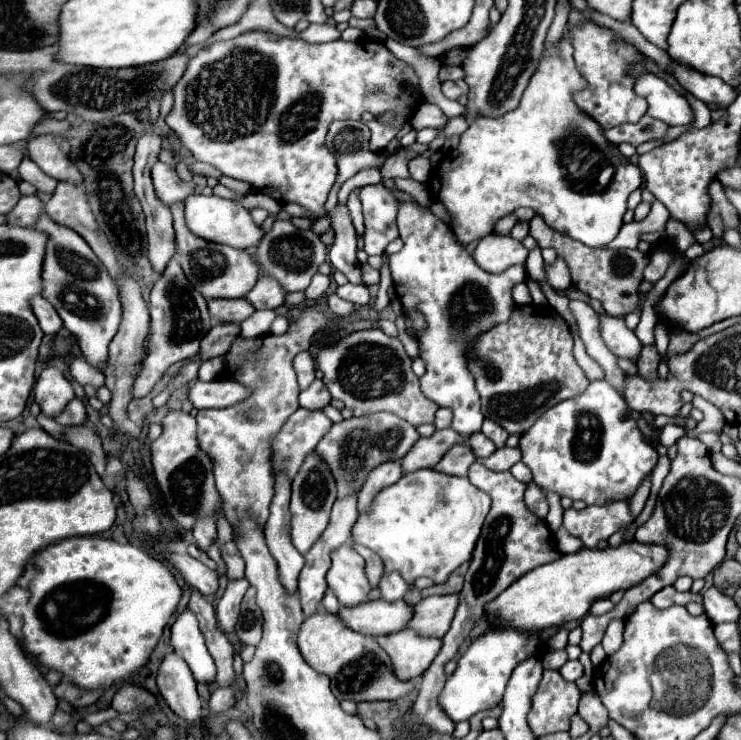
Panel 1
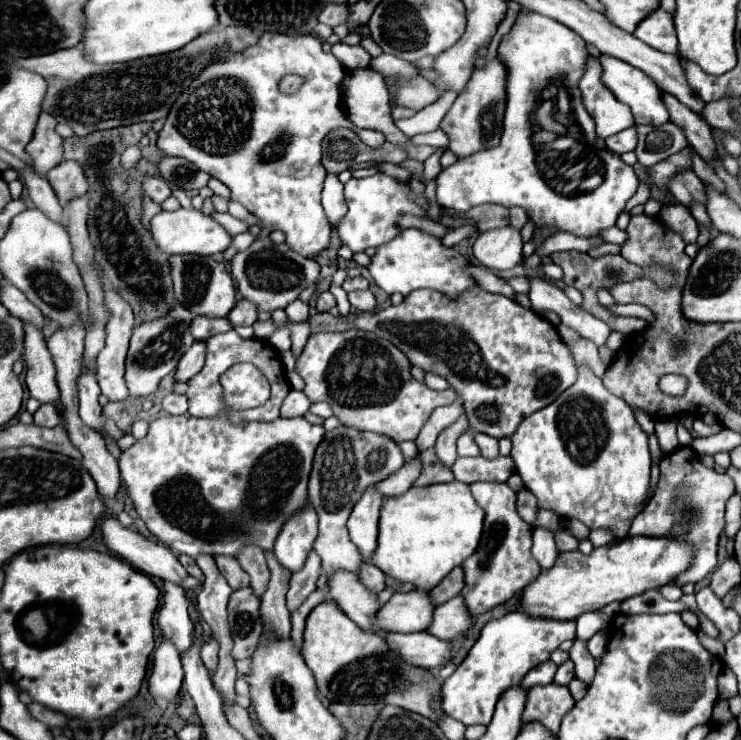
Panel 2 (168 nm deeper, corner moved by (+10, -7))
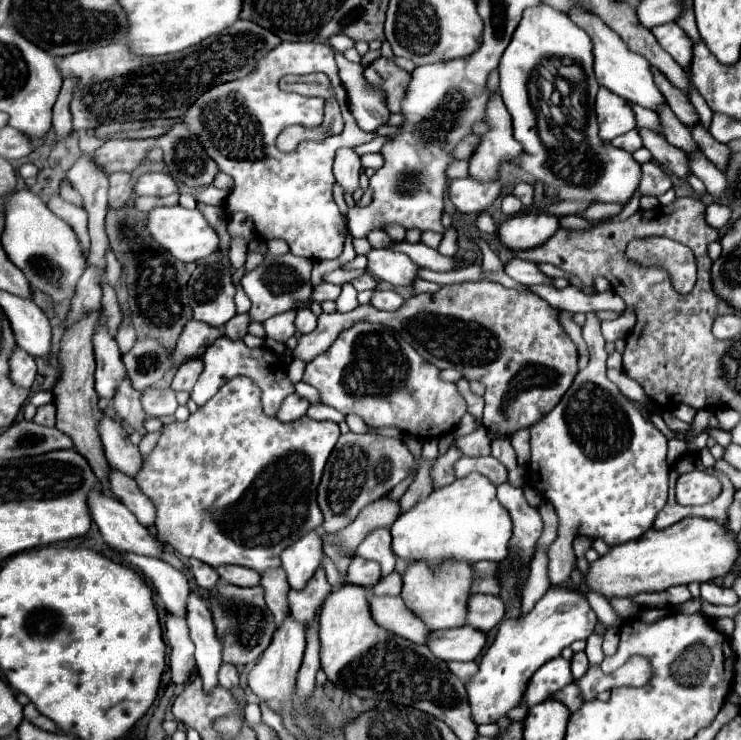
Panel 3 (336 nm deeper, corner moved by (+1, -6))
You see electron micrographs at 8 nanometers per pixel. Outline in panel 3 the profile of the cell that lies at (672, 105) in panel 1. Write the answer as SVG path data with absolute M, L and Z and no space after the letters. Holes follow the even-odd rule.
M572 10L570 18L588 32L588 36L592 38L594 44L594 72L596 72L596 80L600 86L612 90L614 94L622 96L628 102L634 102L638 106L646 106L648 110L658 112L666 100L662 98L662 94L658 92L658 88L654 86L654 78L650 72L650 64L646 62L646 58L642 58L640 54L634 54L628 50L628 46L624 44L624 40L610 30L602 20L598 20L594 14L582 12L582 10Z

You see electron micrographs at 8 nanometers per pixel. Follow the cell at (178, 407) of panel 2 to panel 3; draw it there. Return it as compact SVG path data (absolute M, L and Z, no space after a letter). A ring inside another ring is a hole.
M146 388L142 390L142 406L148 416L168 416L174 414L178 408L178 400L174 390L158 390L158 388Z

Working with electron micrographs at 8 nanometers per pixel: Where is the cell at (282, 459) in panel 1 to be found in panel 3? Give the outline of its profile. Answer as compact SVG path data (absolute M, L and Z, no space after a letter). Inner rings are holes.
M242 376L232 378L218 390L218 394L206 406L202 406L202 408L198 408L198 412L190 414L190 418L186 422L166 424L162 428L162 436L160 436L158 444L154 446L154 450L148 456L142 456L142 470L138 470L138 474L134 476L138 488L156 506L158 540L164 544L170 544L178 554L188 556L188 558L198 558L214 568L220 564L240 564L240 566L248 566L256 572L264 572L266 568L280 566L280 552L322 524L322 512L316 502L316 488L320 484L324 464L340 436L340 428L336 422L318 422L318 420L310 420L306 415L291 423L281 423L276 417L268 418L262 412L260 396L261 390L258 390L258 386L254 386L254 382L250 382L250 378L242 378Z

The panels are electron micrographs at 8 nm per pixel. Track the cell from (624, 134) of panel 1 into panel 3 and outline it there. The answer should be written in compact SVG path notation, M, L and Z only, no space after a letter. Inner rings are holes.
M634 128L634 130L630 130L628 134L622 134L622 136L614 138L614 140L612 140L612 144L614 144L616 148L626 150L626 152L636 152L638 148L642 148L642 138L640 138L638 130Z

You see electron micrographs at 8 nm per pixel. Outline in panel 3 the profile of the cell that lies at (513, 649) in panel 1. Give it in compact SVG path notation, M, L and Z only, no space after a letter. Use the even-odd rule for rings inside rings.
M550 588L536 606L520 618L504 618L492 646L480 660L478 674L466 682L468 702L476 724L498 722L506 716L524 696L532 674L548 660L558 658L560 652L576 640L586 640L596 628L598 618L592 612L586 596L578 590Z

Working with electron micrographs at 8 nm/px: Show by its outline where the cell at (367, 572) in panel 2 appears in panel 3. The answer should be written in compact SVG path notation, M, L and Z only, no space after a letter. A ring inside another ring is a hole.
M354 556L354 560L350 562L348 568L348 582L356 584L356 586L364 586L364 588L374 588L380 582L380 566L372 560L364 560L360 556Z

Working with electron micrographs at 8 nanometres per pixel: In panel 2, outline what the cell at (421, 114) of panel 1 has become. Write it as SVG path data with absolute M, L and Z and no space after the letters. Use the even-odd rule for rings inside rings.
M499 59L489 61L485 67L477 67L465 91L455 99L453 107L443 117L441 129L449 135L449 151L453 151L457 159L469 157L481 149L489 149L499 143L505 113L505 77L505 65Z

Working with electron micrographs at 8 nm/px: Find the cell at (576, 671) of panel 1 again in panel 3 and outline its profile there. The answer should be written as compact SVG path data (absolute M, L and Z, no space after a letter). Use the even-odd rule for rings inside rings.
M576 652L572 658L572 676L574 680L580 680L588 670L588 658L584 652Z

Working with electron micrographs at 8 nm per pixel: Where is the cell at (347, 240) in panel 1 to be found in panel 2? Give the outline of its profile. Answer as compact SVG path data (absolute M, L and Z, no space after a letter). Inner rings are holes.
M327 173L325 175L325 183L323 183L323 207L325 207L329 223L333 227L337 227L337 223L345 217L347 203L345 203L345 195L343 195L343 183L339 181L339 177L335 173Z

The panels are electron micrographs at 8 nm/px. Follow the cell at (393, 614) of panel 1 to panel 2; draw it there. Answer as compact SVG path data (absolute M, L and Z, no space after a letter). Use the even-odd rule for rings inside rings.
M413 589L409 593L395 593L377 613L377 627L389 633L425 631L433 623L435 603L429 591Z

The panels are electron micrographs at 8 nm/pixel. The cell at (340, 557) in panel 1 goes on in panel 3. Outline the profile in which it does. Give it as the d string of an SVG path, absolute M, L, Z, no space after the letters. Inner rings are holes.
M368 594L368 606L370 606L370 614L372 614L374 622L380 628L384 628L392 634L400 634L402 638L416 642L416 644L426 642L426 636L428 636L426 626L420 622L418 616L414 616L406 608L402 598Z

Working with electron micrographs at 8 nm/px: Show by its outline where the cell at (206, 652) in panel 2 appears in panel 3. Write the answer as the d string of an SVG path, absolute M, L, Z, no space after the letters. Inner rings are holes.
M222 664L220 666L220 672L218 672L218 678L220 678L220 686L222 688L232 688L238 684L238 670L236 666L230 666L230 664Z

